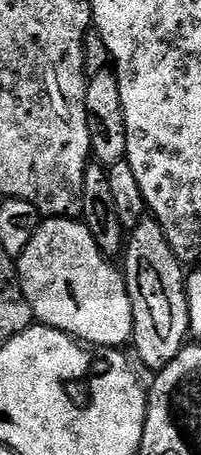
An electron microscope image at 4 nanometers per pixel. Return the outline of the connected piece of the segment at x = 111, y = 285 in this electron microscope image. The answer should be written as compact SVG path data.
M51 217L42 220L39 231L35 231L35 239L31 239L31 243L27 243L27 247L22 251L20 257L16 258L17 263L17 277L21 280L21 290L25 296L25 301L31 307L34 318L40 324L63 331L68 337L75 337L78 341L84 343L89 347L96 347L99 349L121 349L130 344L133 335L133 308L131 307L131 299L129 292L125 286L125 279L120 268L117 269L107 260L106 255L101 253L99 247L92 238L91 231L77 219L70 219L67 217Z

